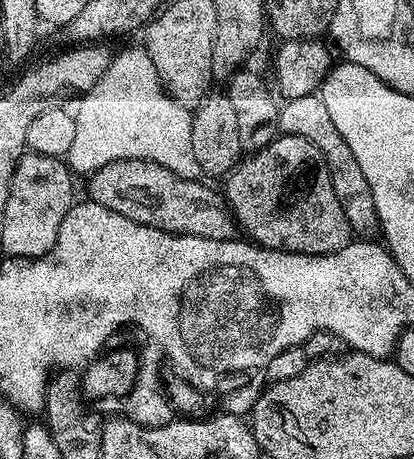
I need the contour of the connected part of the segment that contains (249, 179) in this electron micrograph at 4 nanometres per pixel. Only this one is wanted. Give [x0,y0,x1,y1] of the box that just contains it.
[222,135,354,255]

